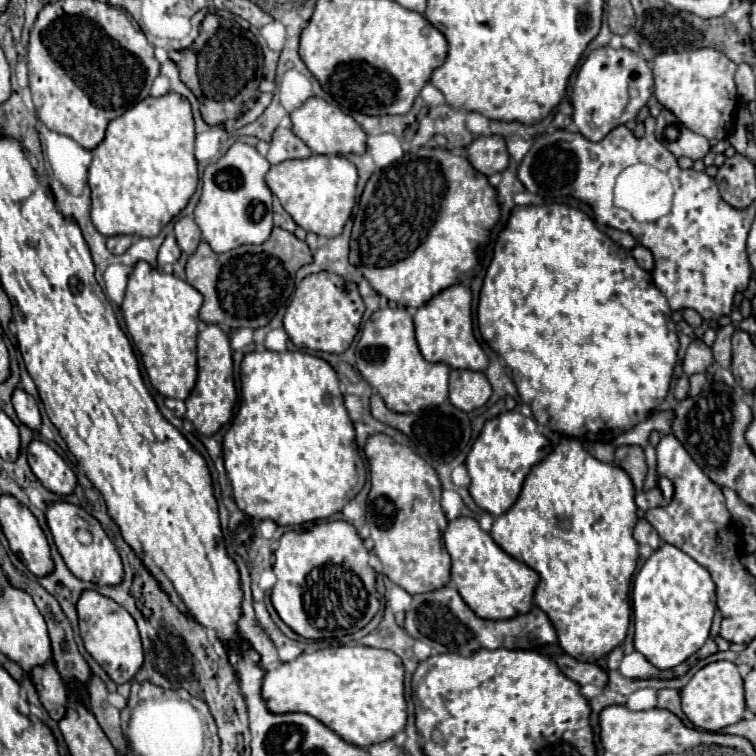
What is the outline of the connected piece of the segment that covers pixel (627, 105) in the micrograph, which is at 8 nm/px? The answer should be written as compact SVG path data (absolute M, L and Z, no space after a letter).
M609 46L593 50L585 62L581 64L573 92L571 92L571 106L573 106L573 122L587 140L599 142L607 136L613 128L633 120L637 112L647 104L653 94L653 74L647 64L637 52L627 48L613 50Z

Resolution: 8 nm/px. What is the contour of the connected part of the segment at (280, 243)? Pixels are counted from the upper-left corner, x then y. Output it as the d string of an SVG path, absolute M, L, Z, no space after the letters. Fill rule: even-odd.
M273 228L271 238L259 246L241 246L225 254L211 252L207 242L199 242L195 254L189 256L185 274L187 282L199 290L205 298L199 318L205 324L217 324L223 330L251 328L257 330L267 326L267 322L285 306L295 292L295 272L313 260L311 250L305 242L297 240L291 232ZM239 290L239 304L237 304ZM213 298L213 302L209 302Z

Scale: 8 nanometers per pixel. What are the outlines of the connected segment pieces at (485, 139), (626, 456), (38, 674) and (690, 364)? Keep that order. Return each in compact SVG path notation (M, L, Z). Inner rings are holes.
M477 136L467 146L467 160L477 172L491 176L507 168L509 154L505 142L499 136Z
M619 446L615 450L615 466L625 470L637 490L643 488L645 476L647 476L647 464L645 464L645 454L641 446Z
M53 664L33 668L31 680L39 692L39 700L49 716L59 722L67 714L67 688Z
M693 340L689 344L685 360L683 360L685 374L691 376L691 374L697 374L697 372L705 372L711 364L713 364L711 348L703 340Z

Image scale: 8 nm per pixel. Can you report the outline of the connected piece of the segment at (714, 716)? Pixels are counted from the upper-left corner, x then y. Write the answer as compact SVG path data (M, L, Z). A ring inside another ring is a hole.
M721 660L701 668L681 690L681 708L695 728L707 732L717 732L721 728L739 722L745 714L745 700L743 700L743 678L739 674L737 664Z

